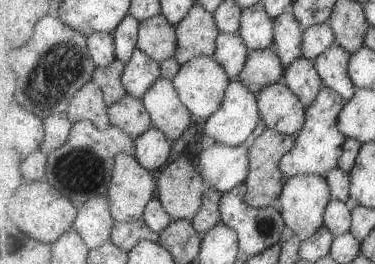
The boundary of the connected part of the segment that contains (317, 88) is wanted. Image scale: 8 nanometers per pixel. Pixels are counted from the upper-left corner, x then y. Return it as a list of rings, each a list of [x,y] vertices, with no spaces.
[[[304,57],[296,60],[284,72],[284,80],[282,80],[284,84],[292,89],[292,92],[296,93],[296,96],[299,96],[306,107],[314,104],[322,89],[326,87],[320,72],[316,70],[314,61],[314,59]]]

